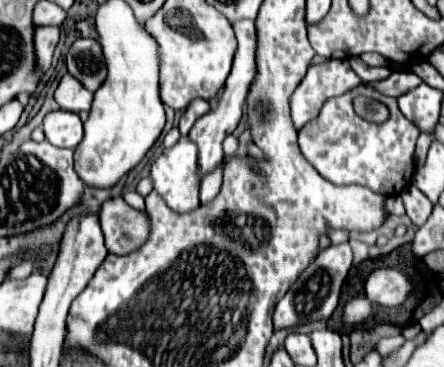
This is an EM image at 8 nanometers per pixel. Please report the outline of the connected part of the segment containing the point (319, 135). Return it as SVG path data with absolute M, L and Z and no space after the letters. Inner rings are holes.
M359 85L345 95L331 97L323 105L317 119L299 131L299 147L303 157L317 169L317 173L333 185L355 183L381 195L399 195L411 183L415 171L413 153L419 135L421 131L399 111L397 99L385 97L371 87ZM357 95L365 95L387 105L389 119L385 123L373 123L359 117L353 107L353 99Z

